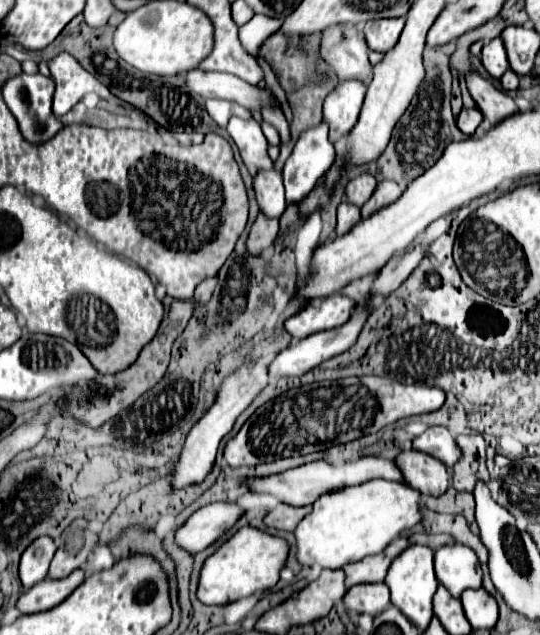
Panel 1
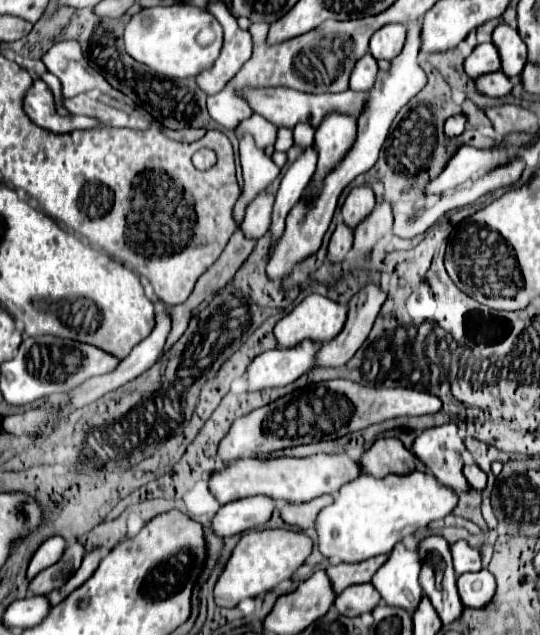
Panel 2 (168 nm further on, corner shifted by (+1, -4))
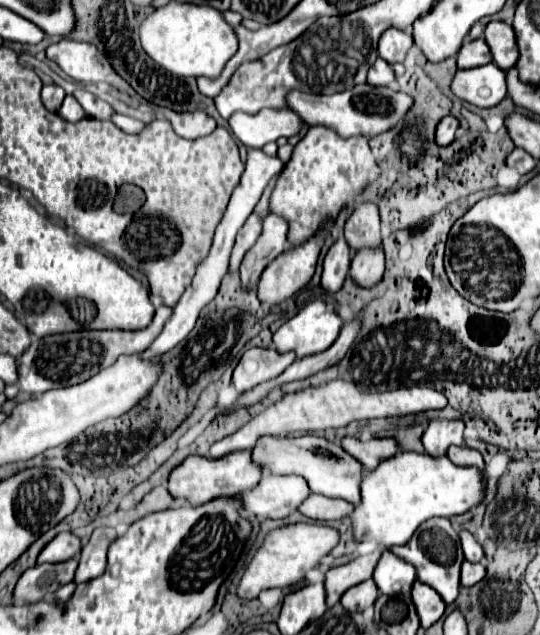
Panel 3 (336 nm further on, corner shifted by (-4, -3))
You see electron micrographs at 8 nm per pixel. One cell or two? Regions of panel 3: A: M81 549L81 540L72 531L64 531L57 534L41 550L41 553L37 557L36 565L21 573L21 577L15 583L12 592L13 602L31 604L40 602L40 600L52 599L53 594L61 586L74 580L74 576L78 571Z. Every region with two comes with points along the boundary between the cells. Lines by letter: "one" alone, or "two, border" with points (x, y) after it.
A: two, border (78, 554), (64, 561), (37, 563)

